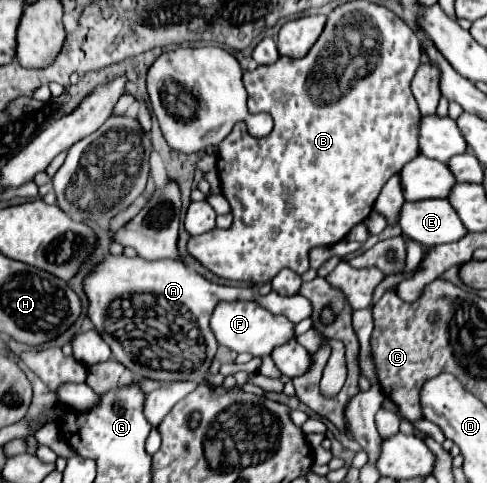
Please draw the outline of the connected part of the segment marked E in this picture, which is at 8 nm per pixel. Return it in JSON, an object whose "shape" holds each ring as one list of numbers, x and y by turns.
{"shape":[[447,199,403,203,399,225,405,235,427,247,455,243,469,233]]}

